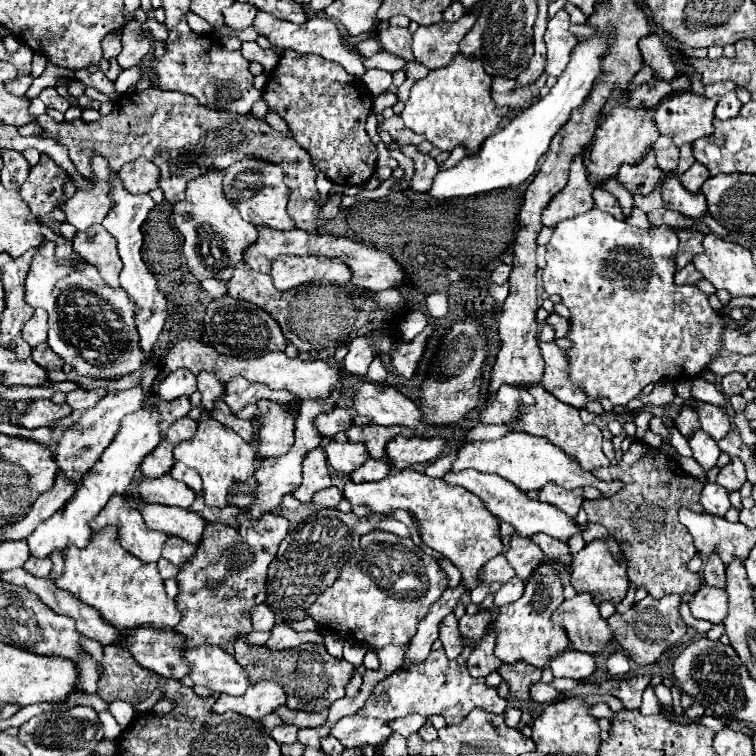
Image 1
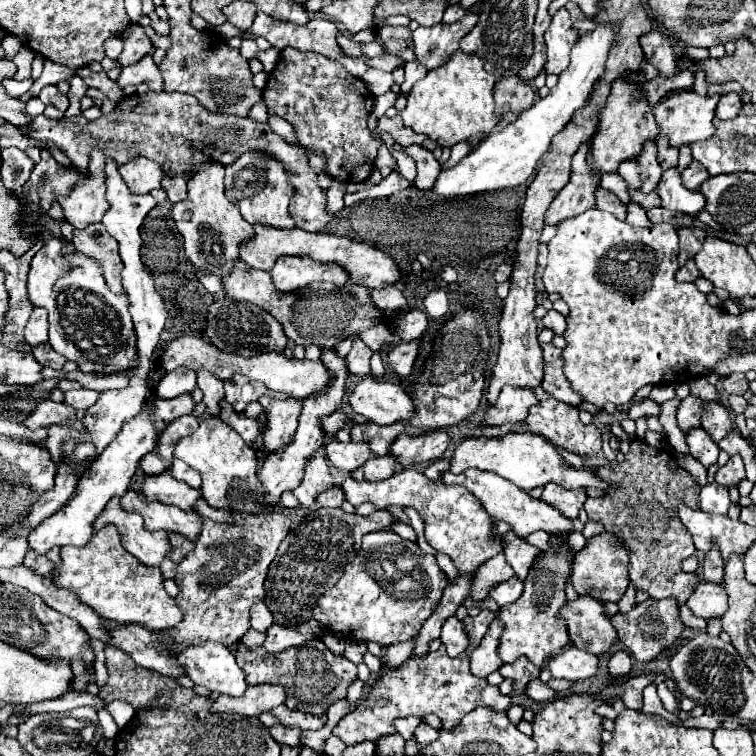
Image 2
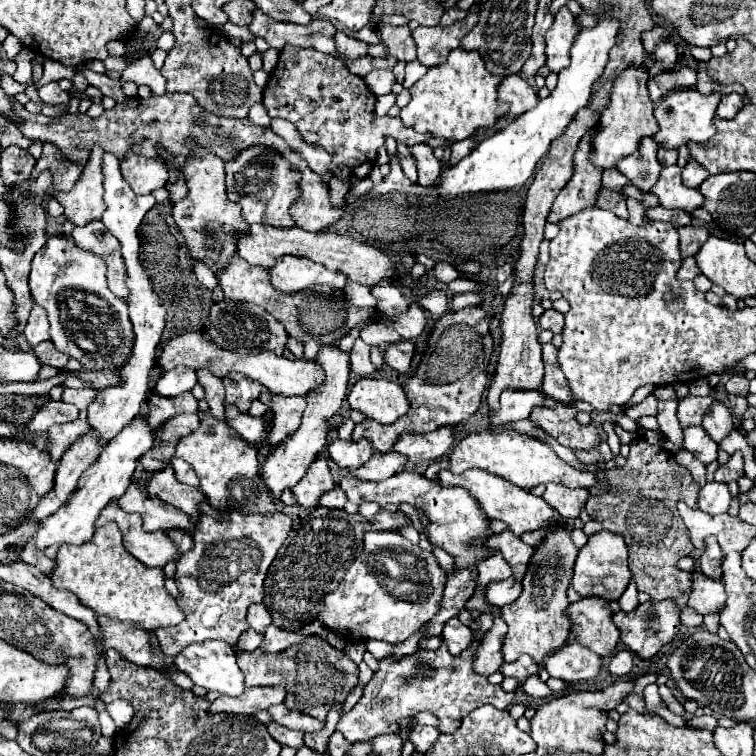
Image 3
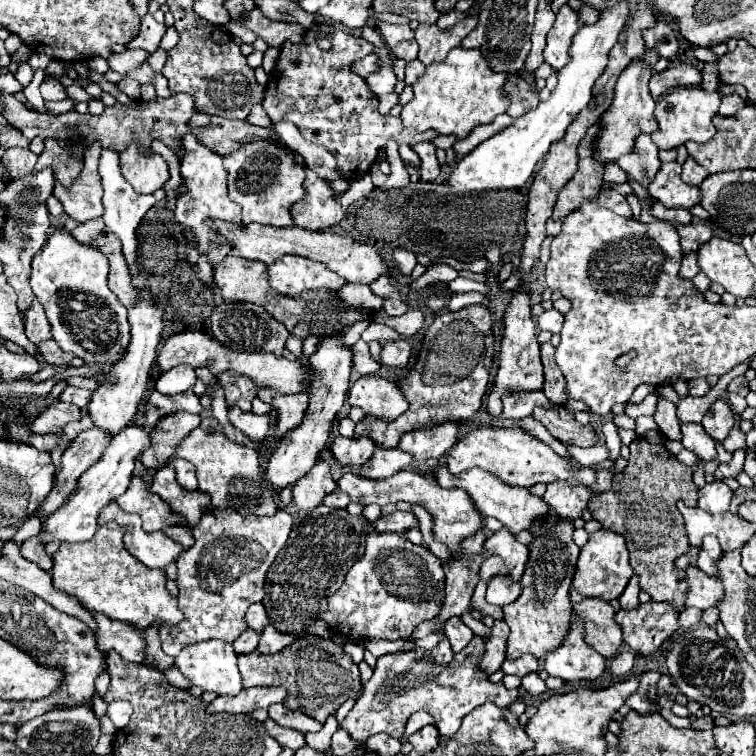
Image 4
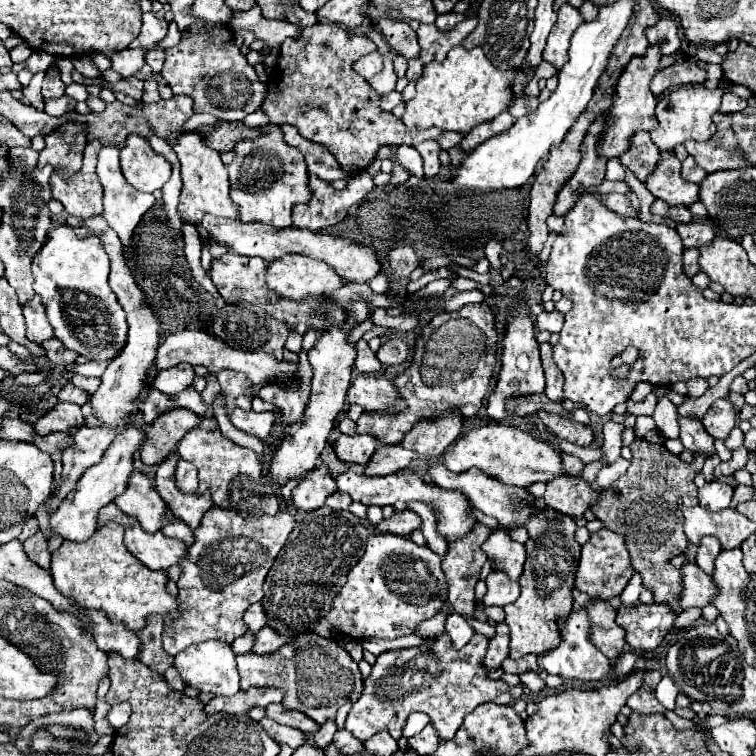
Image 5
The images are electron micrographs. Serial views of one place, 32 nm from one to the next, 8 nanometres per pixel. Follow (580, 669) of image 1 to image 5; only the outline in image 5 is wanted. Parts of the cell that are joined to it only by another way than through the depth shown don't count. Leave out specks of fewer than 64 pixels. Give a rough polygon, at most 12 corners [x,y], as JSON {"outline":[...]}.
{"outline":[[582,606],[558,620],[560,644],[540,658],[548,674],[606,680],[612,662],[590,640]]}

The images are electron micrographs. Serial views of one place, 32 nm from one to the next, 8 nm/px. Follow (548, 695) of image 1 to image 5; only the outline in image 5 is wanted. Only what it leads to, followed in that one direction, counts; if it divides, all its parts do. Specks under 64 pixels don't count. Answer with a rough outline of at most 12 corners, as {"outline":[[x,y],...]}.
{"outline":[[524,672],[522,684],[532,692],[546,686],[536,672]]}

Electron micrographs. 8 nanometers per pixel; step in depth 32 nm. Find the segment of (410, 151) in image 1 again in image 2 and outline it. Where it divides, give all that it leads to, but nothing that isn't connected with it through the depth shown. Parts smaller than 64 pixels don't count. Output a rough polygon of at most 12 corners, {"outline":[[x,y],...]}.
{"outline":[[408,146],[418,166],[416,188],[432,188],[442,170],[424,146]]}

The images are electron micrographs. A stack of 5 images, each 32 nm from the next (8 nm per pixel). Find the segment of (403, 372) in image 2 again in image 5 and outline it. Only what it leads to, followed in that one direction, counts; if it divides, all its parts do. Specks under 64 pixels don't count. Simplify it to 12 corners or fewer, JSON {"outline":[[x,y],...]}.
{"outline":[[386,338],[376,356],[382,364],[400,364],[408,344]]}

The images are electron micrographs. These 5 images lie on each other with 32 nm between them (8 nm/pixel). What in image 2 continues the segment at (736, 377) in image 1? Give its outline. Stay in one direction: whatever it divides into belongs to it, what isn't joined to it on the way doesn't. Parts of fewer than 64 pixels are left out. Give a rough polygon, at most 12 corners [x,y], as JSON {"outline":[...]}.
{"outline":[[738,374],[728,376],[722,386],[726,394],[748,392],[748,380]]}

